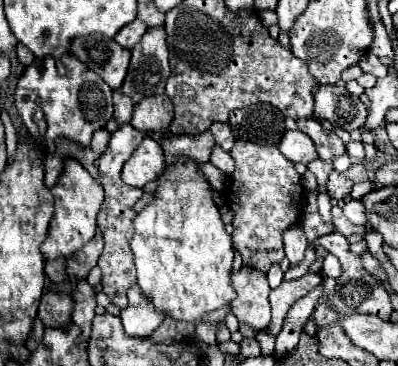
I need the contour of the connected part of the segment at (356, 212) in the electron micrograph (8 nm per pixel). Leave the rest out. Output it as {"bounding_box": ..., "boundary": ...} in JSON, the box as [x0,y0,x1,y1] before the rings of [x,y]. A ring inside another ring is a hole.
{"bounding_box":[344,199,366,227],"boundary":[[[352,199],[352,201],[348,201],[348,203],[344,205],[344,215],[346,215],[354,225],[360,225],[360,227],[366,225],[366,219],[364,219],[362,211],[364,211],[364,207],[362,207],[360,199],[358,199],[358,201]]]}

